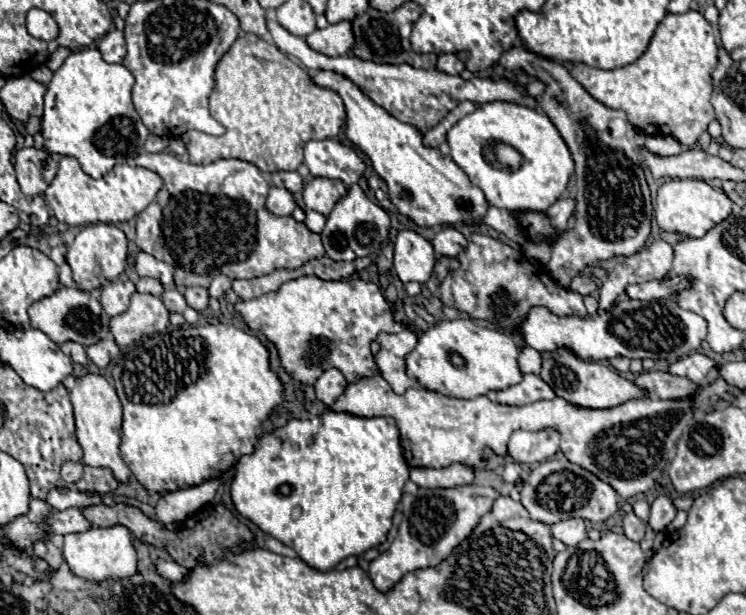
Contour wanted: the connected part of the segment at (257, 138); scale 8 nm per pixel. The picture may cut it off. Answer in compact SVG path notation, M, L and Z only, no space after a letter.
M242 33L232 49L222 57L216 69L216 87L210 95L210 115L226 127L226 133L222 137L196 131L184 133L182 141L190 153L190 161L206 165L218 159L242 159L254 163L262 173L296 171L304 163L304 145L308 141L332 139L346 123L344 103L334 89L316 85L304 67L296 65L272 43L266 43L254 33Z

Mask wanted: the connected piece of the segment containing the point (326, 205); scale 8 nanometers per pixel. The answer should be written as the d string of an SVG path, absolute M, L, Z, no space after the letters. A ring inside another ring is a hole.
M314 177L302 189L304 205L322 215L328 215L332 211L334 203L344 193L346 193L346 185L342 181L332 181L332 179L324 179L324 177Z

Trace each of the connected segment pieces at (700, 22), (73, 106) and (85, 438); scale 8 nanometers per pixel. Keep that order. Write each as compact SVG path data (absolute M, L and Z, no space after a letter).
M688 11L682 15L668 13L664 21L658 25L656 35L650 41L650 47L646 53L620 69L602 71L584 63L574 63L572 77L602 105L608 105L610 109L620 109L628 115L628 121L642 129L648 135L670 135L678 139L686 147L694 147L698 137L708 129L708 125L714 121L714 109L710 105L712 95L712 69L718 65L718 39L712 25L702 17L698 11Z
M88 47L68 55L62 67L54 71L54 77L48 83L48 91L44 95L44 115L40 129L44 137L44 147L50 153L76 157L84 173L88 173L94 179L104 177L120 163L130 163L138 153L144 151L144 143L150 135L132 105L132 87L134 75L124 65L106 63L96 47Z
M84 375L76 379L74 389L70 391L70 401L74 405L76 417L76 437L84 451L84 463L90 467L106 467L112 471L116 481L126 483L132 477L132 471L120 457L122 441L122 407L114 387L102 375Z

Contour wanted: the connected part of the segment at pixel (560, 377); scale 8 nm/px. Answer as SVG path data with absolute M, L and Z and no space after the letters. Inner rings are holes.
M542 353L542 373L540 377L554 389L558 397L568 401L570 405L584 409L610 409L618 407L630 399L642 399L650 395L648 389L638 387L630 379L620 377L616 371L608 369L596 361L580 361L572 357L572 353Z

